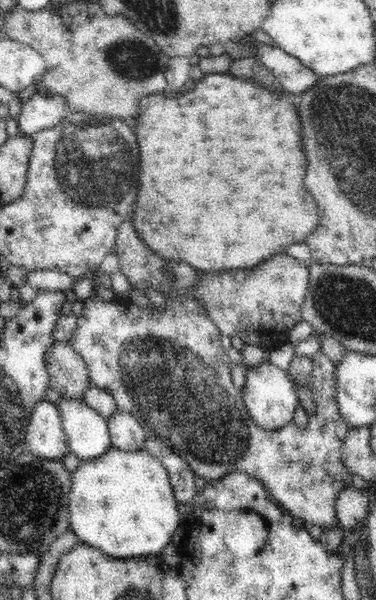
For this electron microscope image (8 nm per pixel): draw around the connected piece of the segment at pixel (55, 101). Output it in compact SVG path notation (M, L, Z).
M38 93L22 104L20 114L16 116L19 132L31 136L59 124L67 108L67 101L63 97Z

